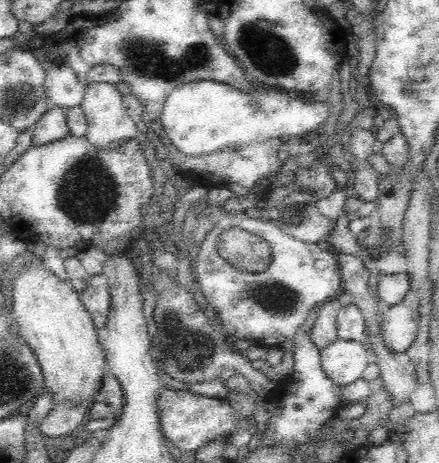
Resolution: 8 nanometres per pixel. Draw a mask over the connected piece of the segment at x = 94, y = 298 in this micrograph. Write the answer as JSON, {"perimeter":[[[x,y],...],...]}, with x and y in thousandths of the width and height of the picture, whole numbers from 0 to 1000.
{"perimeter":[[[235,592],[207,596],[187,626],[187,654],[223,711],[244,702],[251,639],[246,605]]]}

